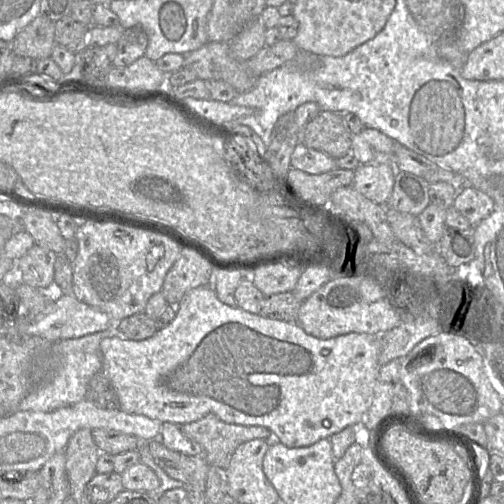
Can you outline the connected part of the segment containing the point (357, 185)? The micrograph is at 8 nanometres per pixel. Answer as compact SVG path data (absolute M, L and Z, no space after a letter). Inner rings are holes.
M360 164L354 170L351 186L367 199L386 205L391 196L396 168L387 164Z

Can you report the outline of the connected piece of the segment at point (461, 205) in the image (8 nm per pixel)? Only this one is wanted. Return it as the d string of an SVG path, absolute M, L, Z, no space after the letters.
M465 184L456 195L453 207L464 216L472 226L489 216L496 205L492 198L482 191Z

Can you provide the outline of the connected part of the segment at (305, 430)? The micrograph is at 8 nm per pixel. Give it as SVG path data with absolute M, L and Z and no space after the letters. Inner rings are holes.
M212 285L198 287L187 292L176 306L174 320L153 336L141 341L125 339L121 336L105 338L100 343L102 372L112 385L119 401L119 409L130 414L146 416L161 423L169 422L179 426L196 422L201 418L214 415L225 423L243 426L262 426L277 437L277 442L288 448L307 447L321 439L329 439L347 426L362 421L364 414L373 402L374 387L378 378L380 365L378 356L381 352L380 335L368 333L348 333L330 339L319 339L307 334L296 323L269 319L260 314L252 314L239 307L232 308L217 298Z

